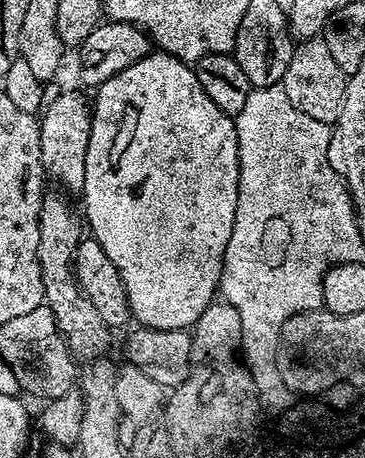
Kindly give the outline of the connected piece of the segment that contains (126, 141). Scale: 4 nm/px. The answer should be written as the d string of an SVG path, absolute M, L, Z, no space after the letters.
M149 53L141 61L137 61L133 65L129 65L129 69L121 69L121 73L117 73L113 77L109 77L109 81L105 81L94 92L95 103L93 99L93 106L91 107L91 121L87 128L87 152L85 153L85 165L83 169L83 177L81 180L81 186L83 186L83 211L85 216L85 223L91 226L89 231L90 238L97 240L101 245L101 249L105 251L105 257L109 257L109 261L112 262L113 269L120 277L120 284L123 286L123 296L127 299L127 310L132 320L140 327L152 327L152 329L173 329L174 331L182 331L190 328L201 317L201 313L209 306L216 298L217 288L219 285L219 271L223 268L223 254L225 253L225 245L229 241L229 233L231 232L231 218L235 212L235 200L233 198L233 183L232 180L227 180L227 159L223 156L223 150L228 150L229 147L229 119L224 112L213 106L205 96L203 92L195 86L192 79L193 71L190 66L184 60L174 57L168 57L163 53Z

